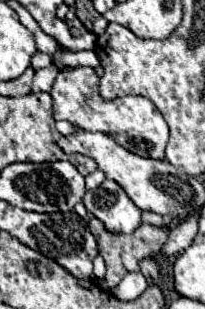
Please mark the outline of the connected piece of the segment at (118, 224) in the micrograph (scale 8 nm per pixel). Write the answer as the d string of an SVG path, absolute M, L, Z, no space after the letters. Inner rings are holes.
M106 179L100 187L86 191L82 203L94 217L104 223L110 233L132 233L140 225L142 211L112 179Z

